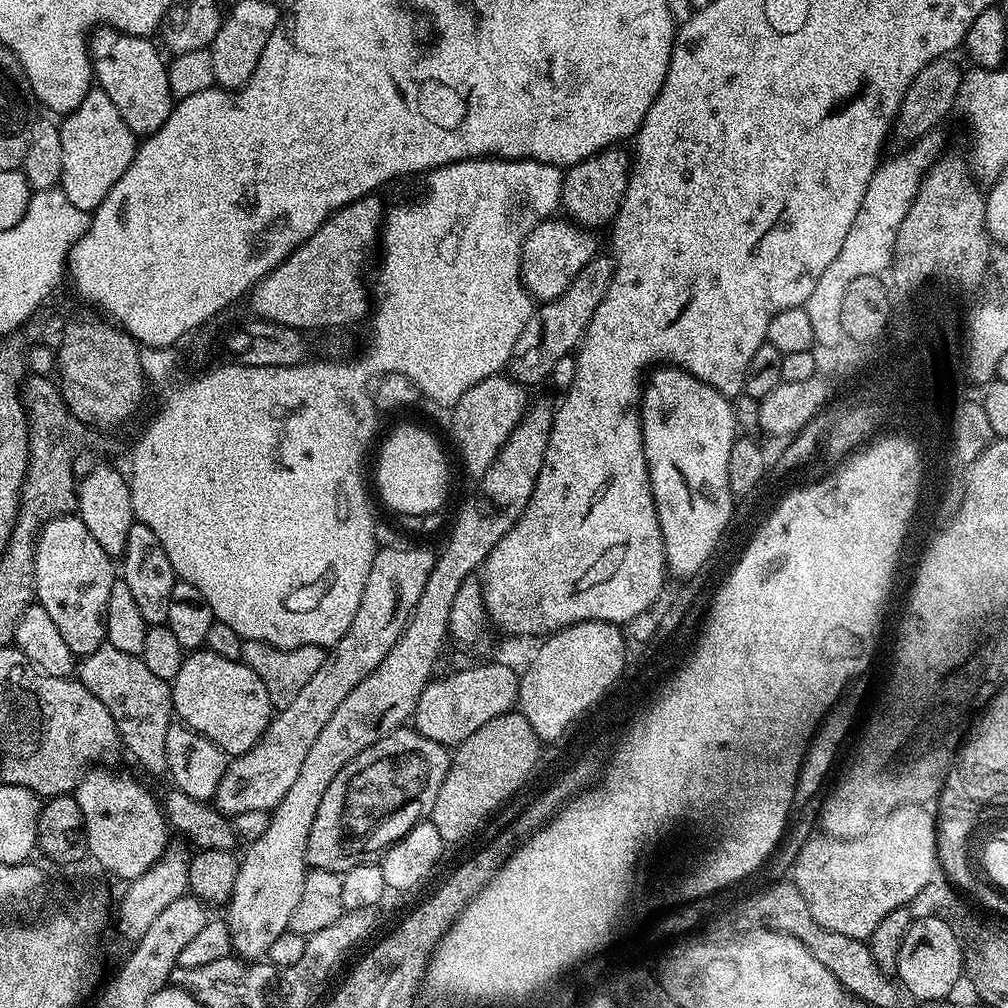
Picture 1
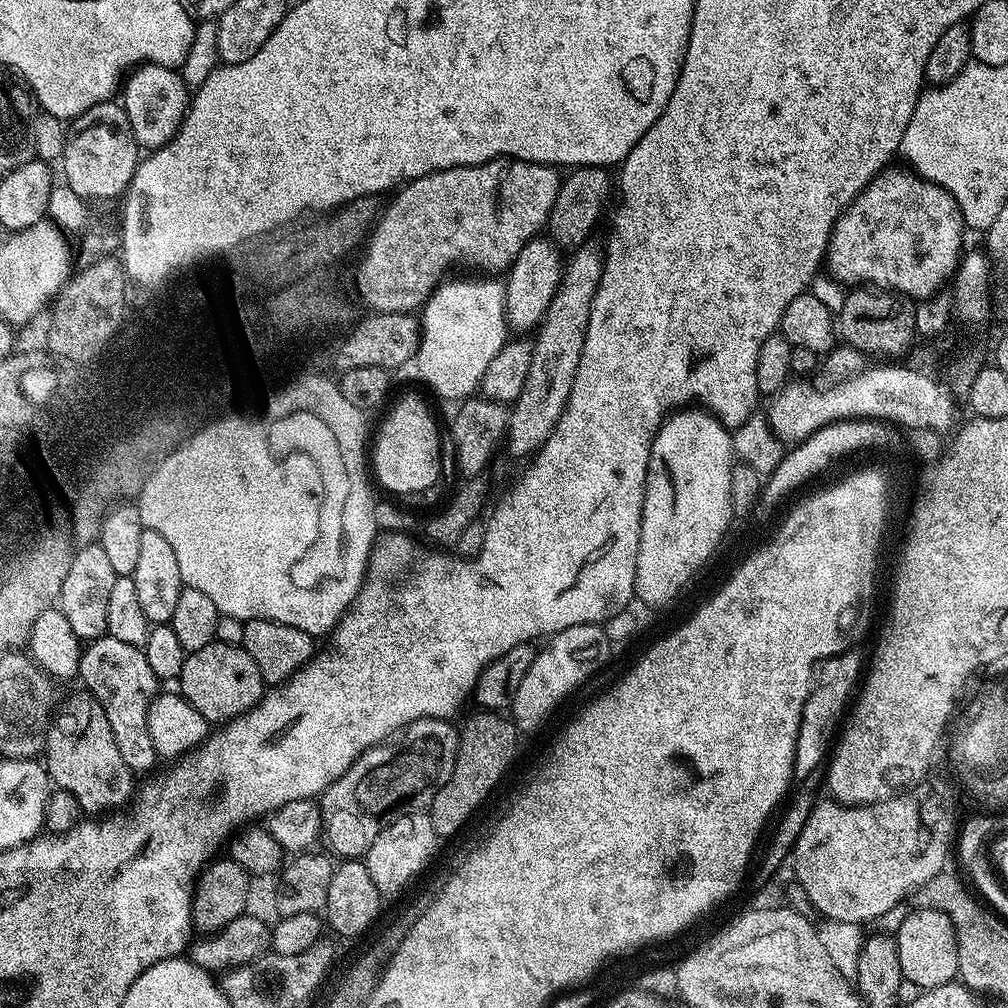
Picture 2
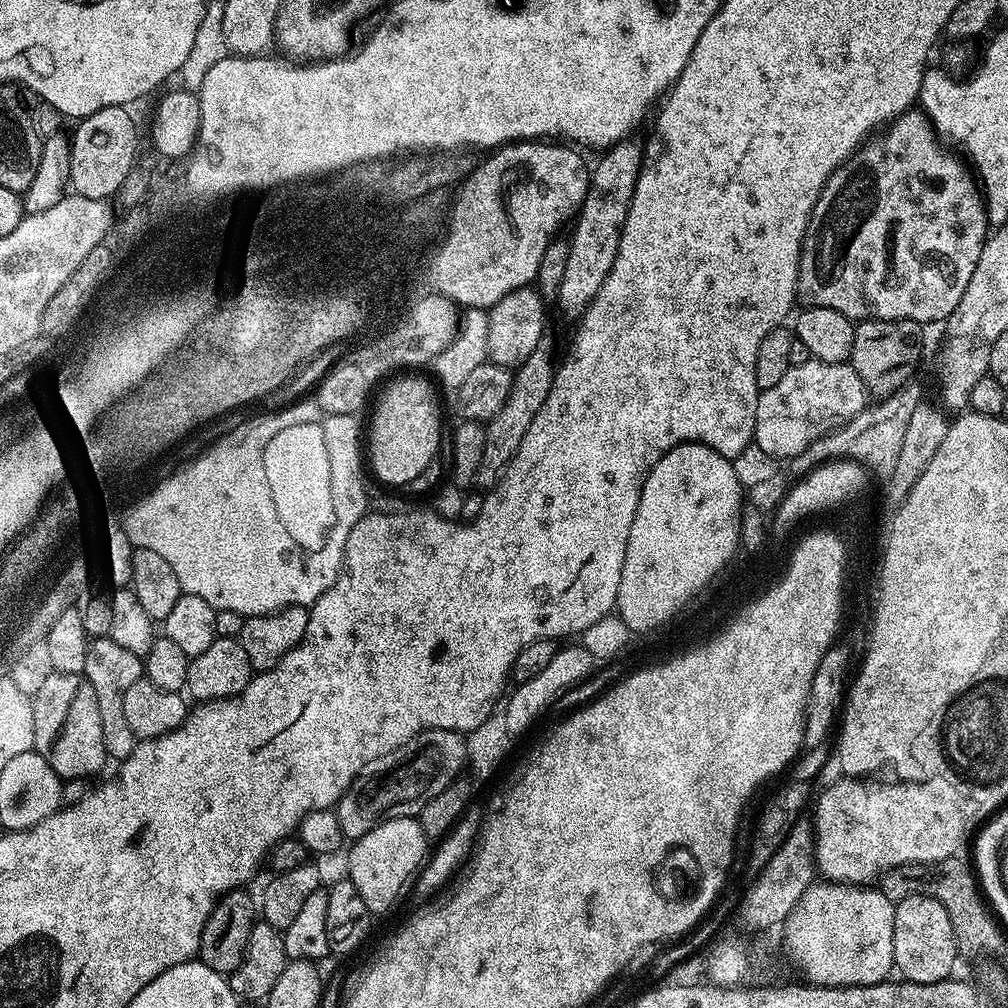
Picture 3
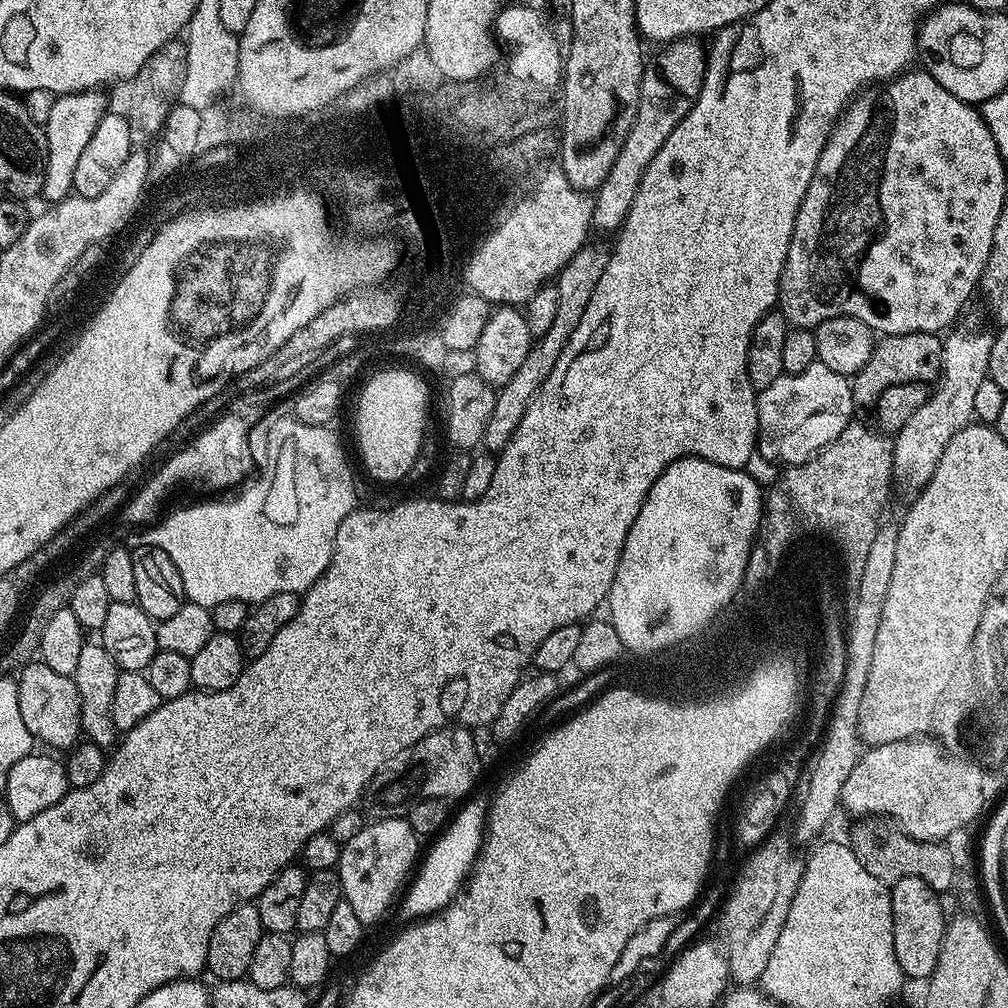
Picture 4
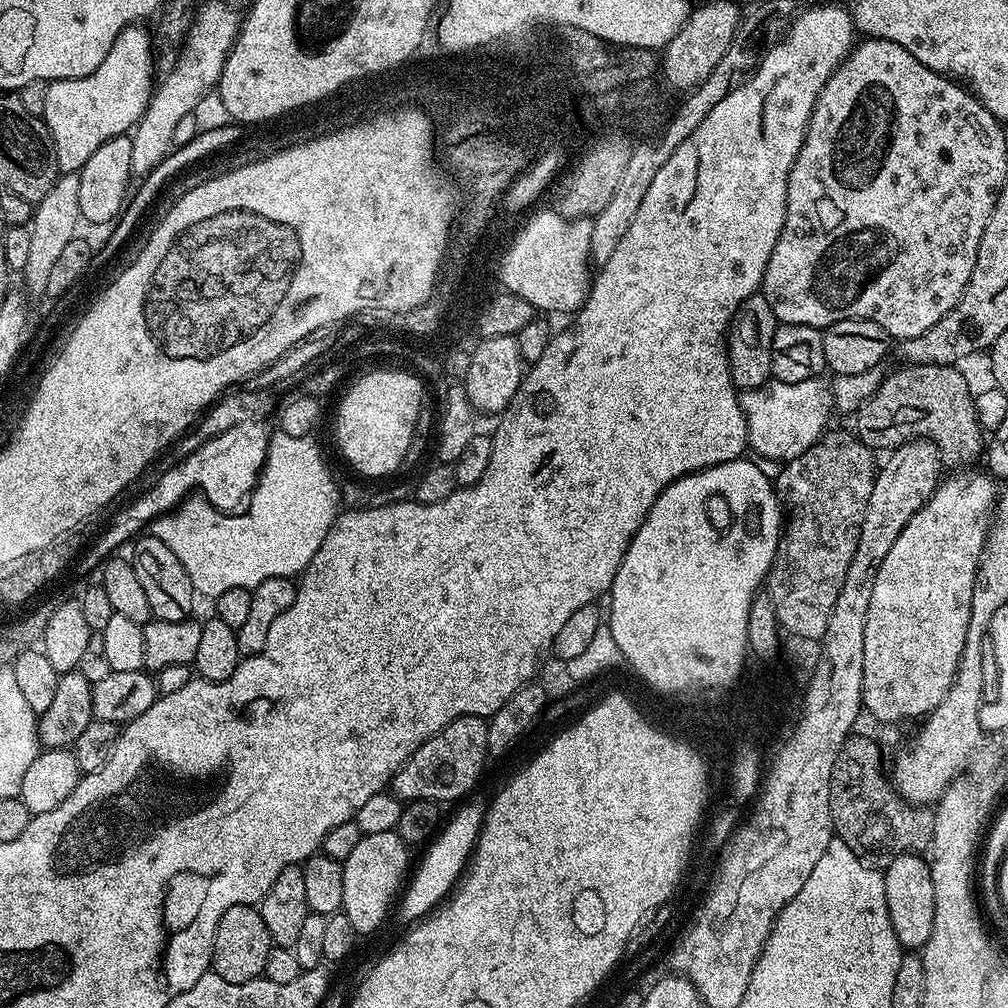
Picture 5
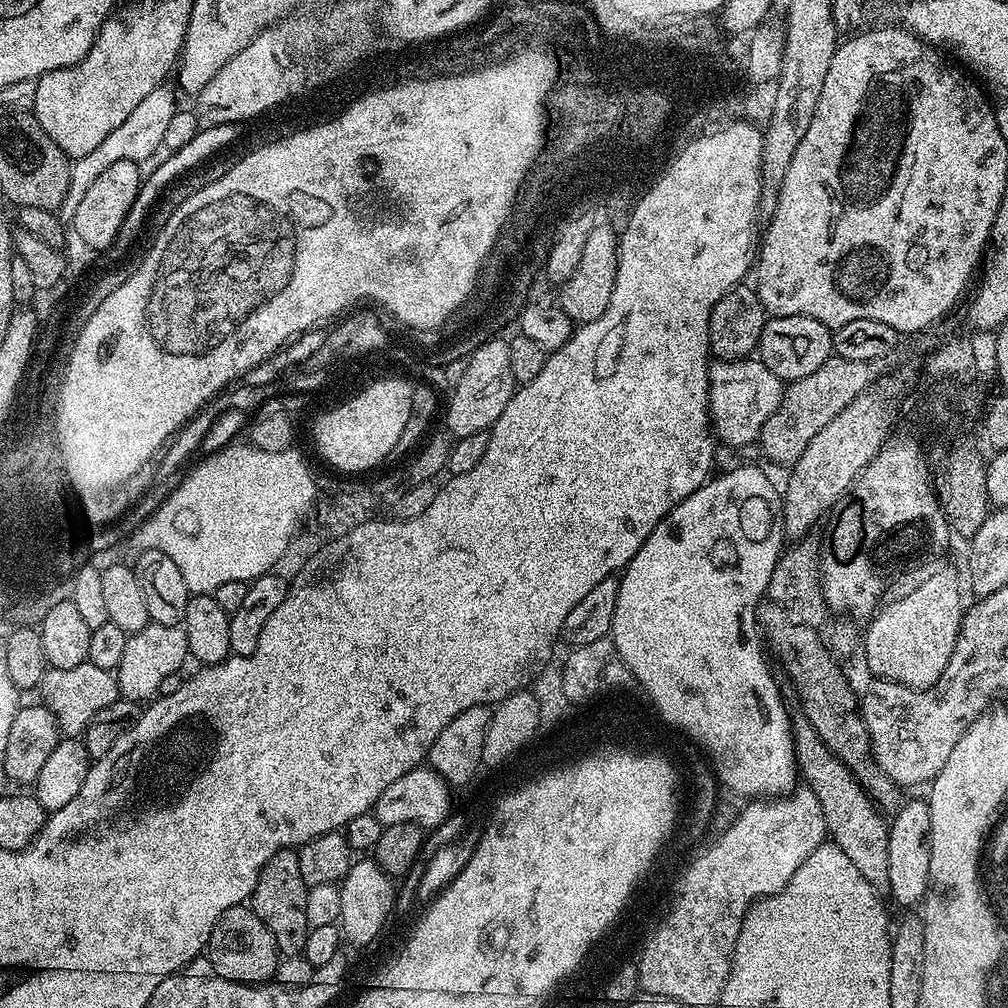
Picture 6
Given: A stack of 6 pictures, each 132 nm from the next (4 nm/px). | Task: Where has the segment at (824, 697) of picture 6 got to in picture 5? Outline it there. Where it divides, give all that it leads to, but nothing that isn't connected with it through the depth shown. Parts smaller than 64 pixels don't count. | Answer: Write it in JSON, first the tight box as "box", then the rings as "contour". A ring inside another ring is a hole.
{"box":[830,735,934,866],"contour":[[[853,735],[834,762],[830,778],[830,814],[835,835],[865,864],[887,866],[895,856],[920,854],[931,845],[934,812],[902,799],[886,775],[886,760],[868,736]]]}

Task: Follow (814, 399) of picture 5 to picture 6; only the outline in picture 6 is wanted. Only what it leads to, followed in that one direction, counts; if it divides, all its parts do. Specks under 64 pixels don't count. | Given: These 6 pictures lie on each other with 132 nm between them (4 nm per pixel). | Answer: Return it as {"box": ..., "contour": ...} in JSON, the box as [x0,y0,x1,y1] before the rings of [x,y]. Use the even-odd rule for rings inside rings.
{"box":[708,358,786,450],"contour":[[[759,358],[747,360],[717,360],[708,365],[708,410],[710,424],[721,445],[729,444],[732,450],[743,447],[744,444],[756,444],[762,426],[779,410],[786,395],[785,381],[772,373]]]}

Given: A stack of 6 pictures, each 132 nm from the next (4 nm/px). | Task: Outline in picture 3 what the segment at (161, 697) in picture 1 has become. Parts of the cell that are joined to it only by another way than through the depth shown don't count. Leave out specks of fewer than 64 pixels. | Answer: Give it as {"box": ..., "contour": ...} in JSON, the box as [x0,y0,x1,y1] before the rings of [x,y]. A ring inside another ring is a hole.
{"box":[82,638,144,762],"contour":[[[96,638],[89,643],[86,666],[82,675],[84,679],[90,682],[90,686],[94,686],[94,695],[98,698],[98,710],[102,714],[102,738],[109,757],[116,762],[125,760],[134,751],[138,743],[134,730],[130,730],[130,725],[126,722],[126,690],[130,690],[130,686],[134,686],[134,682],[138,682],[144,676],[143,659],[110,638]]]}

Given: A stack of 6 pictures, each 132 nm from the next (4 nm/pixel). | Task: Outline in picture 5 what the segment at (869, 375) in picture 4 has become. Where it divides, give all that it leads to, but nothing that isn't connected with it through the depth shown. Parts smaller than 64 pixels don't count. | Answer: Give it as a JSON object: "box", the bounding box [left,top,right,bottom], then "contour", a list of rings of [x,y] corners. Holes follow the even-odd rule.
{"box":[854,364,986,470],"contour":[[[904,364],[897,372],[889,371],[878,390],[868,399],[859,412],[855,413],[854,432],[869,448],[891,450],[907,444],[910,440],[925,439],[932,441],[940,452],[941,465],[960,470],[972,466],[976,459],[981,459],[986,448],[986,436],[976,421],[976,402],[974,388],[968,385],[966,377],[959,367],[950,364]]]}

